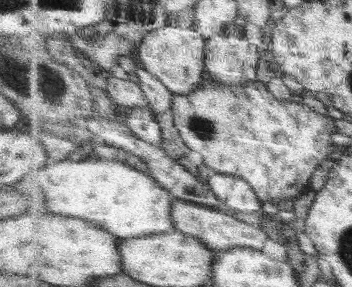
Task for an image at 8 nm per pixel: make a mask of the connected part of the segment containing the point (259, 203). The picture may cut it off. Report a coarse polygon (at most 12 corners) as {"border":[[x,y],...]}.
{"border":[[212,173],[207,181],[232,211],[262,213],[263,201],[240,176]]}

